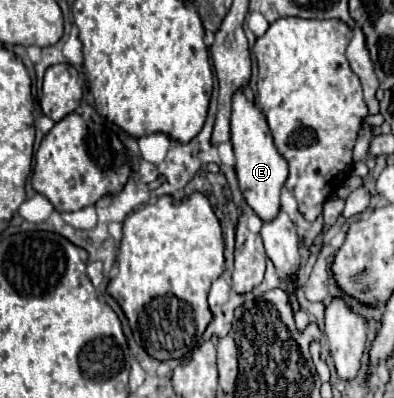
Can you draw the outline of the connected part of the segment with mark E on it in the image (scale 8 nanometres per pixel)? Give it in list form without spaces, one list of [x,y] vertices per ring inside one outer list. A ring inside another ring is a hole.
[[[237,90],[233,94],[231,110],[231,144],[235,152],[235,172],[239,188],[245,196],[245,202],[257,212],[257,216],[261,220],[271,220],[271,216],[279,212],[279,194],[283,182],[287,180],[287,162],[283,160],[283,156],[279,156],[273,144],[265,114],[255,106],[255,102],[249,102],[245,98],[243,90]]]

